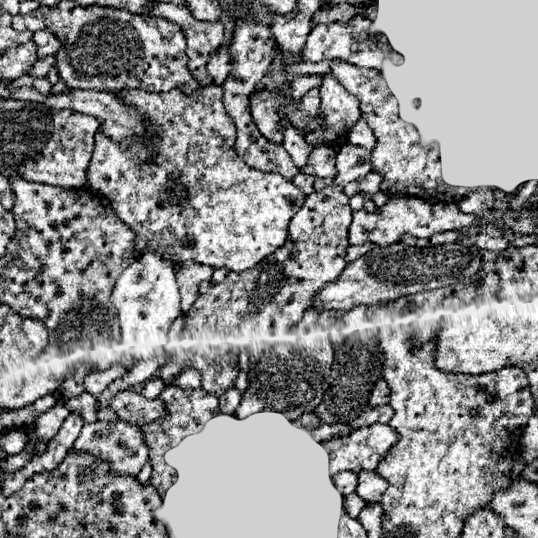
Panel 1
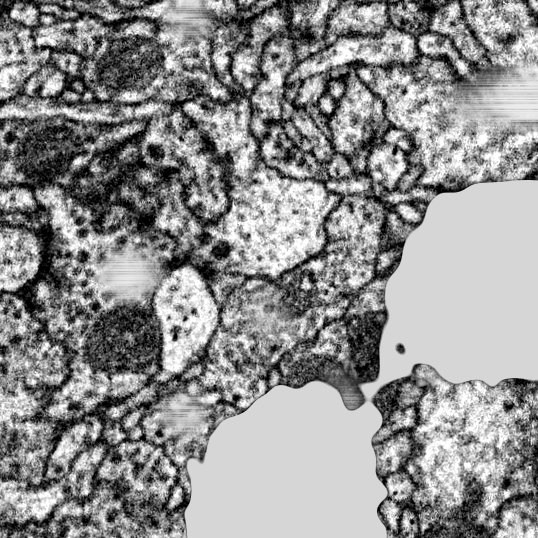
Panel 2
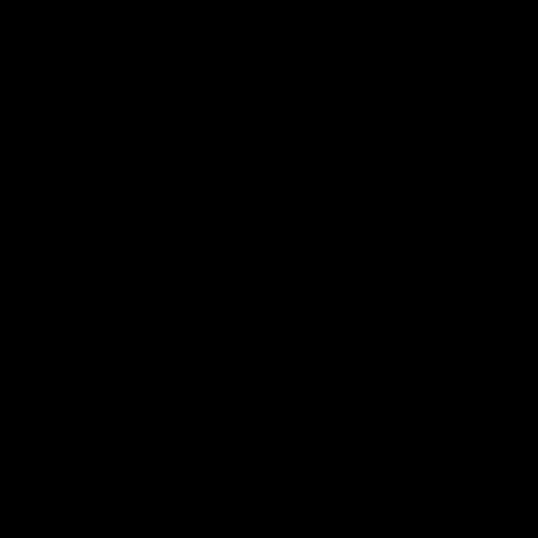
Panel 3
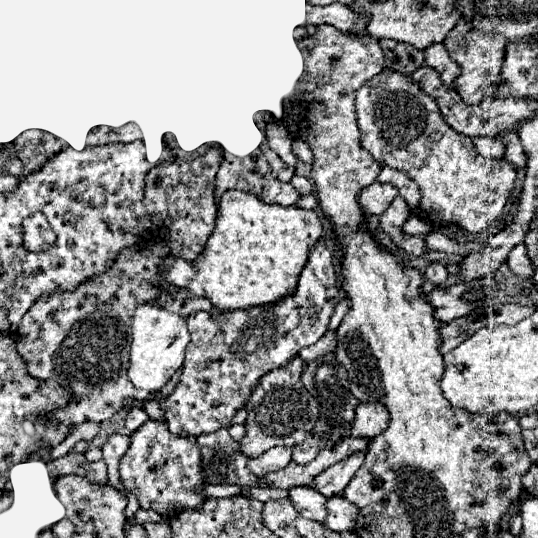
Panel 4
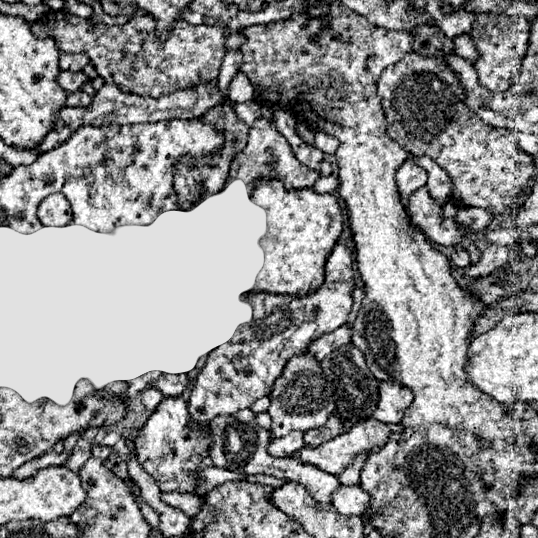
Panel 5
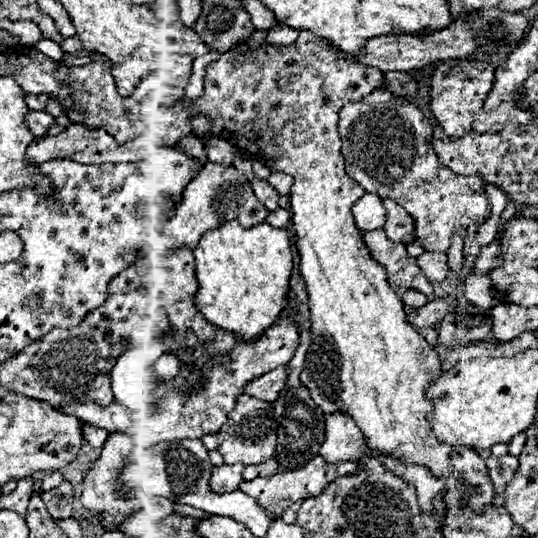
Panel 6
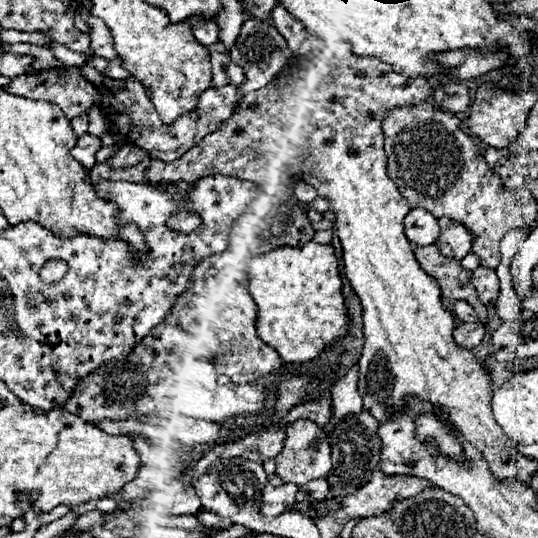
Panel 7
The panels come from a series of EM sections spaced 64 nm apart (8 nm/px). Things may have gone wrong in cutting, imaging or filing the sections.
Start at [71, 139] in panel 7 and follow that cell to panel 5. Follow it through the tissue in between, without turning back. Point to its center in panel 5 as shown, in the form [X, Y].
[7, 76]

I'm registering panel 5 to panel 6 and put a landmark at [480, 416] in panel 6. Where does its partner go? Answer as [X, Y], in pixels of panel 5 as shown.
[532, 371]

